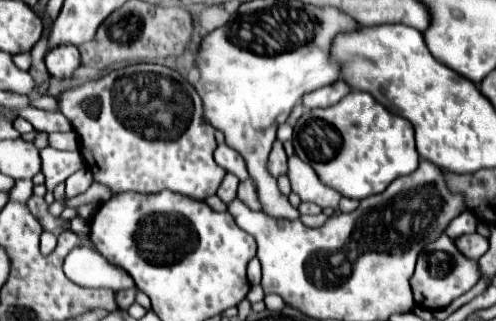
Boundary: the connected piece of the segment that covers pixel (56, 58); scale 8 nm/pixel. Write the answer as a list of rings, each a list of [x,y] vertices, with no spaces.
[[[61,45],[59,49],[49,49],[45,55],[45,65],[53,77],[65,79],[81,65],[79,51],[75,45]]]

